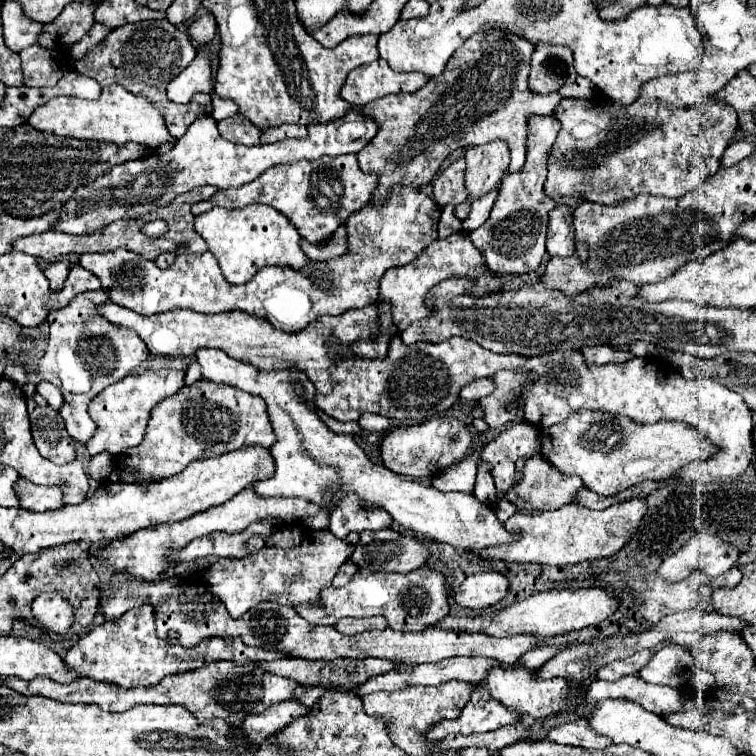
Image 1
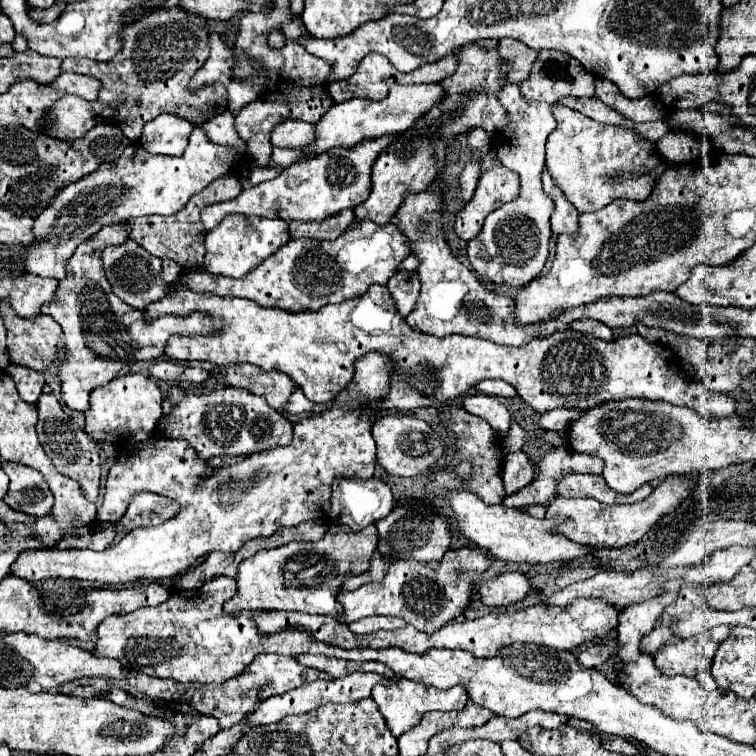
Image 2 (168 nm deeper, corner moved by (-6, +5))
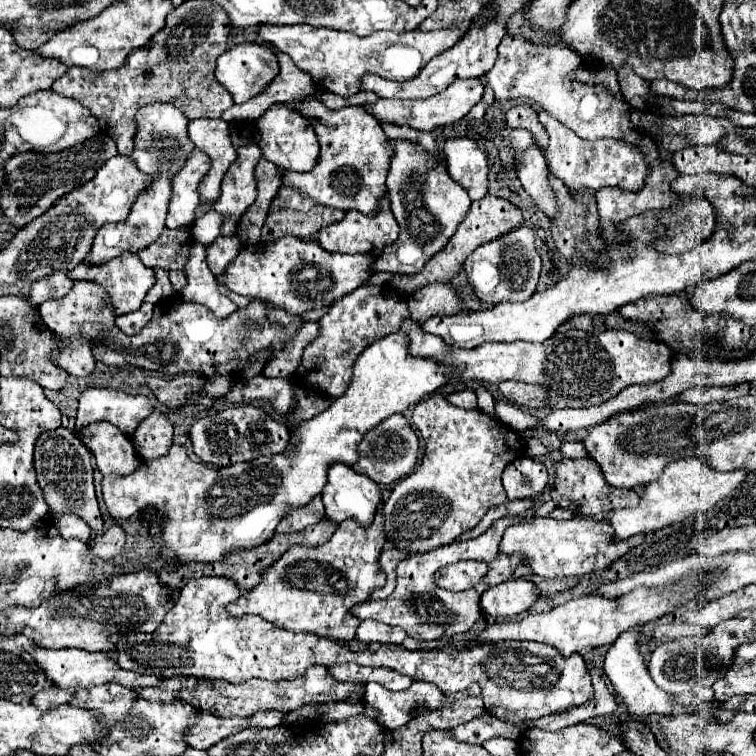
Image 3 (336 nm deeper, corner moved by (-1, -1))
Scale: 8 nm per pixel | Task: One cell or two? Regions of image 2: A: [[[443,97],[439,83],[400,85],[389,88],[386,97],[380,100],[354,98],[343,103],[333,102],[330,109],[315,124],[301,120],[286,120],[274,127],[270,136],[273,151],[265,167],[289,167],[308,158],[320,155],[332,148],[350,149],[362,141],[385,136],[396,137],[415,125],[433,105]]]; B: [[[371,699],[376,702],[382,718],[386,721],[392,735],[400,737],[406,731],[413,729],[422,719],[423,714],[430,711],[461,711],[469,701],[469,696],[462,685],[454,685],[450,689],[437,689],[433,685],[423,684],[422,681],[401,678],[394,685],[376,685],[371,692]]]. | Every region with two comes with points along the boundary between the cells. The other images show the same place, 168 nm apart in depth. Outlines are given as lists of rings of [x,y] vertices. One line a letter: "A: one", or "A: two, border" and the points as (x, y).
A: two, border (314, 124), (314, 137), (308, 144), (301, 147), (273, 147)
B: one

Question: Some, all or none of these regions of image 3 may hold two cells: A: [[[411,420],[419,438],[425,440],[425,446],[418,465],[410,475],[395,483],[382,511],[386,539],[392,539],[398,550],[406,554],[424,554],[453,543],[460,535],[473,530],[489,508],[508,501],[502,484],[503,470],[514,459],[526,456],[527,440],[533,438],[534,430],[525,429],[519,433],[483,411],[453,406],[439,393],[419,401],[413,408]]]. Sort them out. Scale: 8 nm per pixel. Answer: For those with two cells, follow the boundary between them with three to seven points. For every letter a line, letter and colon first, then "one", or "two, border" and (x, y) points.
A: one

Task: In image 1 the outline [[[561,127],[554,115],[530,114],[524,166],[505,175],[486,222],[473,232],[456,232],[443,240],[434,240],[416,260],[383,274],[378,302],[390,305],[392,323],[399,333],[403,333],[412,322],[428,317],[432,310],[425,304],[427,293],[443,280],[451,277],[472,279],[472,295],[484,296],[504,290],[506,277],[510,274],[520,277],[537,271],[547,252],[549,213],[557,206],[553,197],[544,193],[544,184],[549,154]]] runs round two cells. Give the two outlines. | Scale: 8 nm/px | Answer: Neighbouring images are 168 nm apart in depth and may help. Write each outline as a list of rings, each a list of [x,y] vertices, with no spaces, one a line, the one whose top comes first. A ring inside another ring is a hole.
[[[530,114],[526,139],[526,160],[521,170],[507,173],[499,189],[490,216],[478,229],[469,233],[472,245],[480,251],[482,261],[493,274],[521,276],[537,271],[547,252],[548,217],[557,206],[553,197],[544,193],[547,162],[562,124],[554,115]]]
[[[467,231],[456,232],[443,240],[431,242],[413,262],[406,266],[394,267],[387,270],[381,278],[379,289],[379,303],[386,303],[391,307],[392,323],[399,333],[403,333],[412,322],[428,317],[430,307],[425,304],[428,291],[443,280],[451,277],[473,280],[472,295],[496,293],[506,288],[506,278],[496,275],[484,265],[480,251],[472,245]]]

